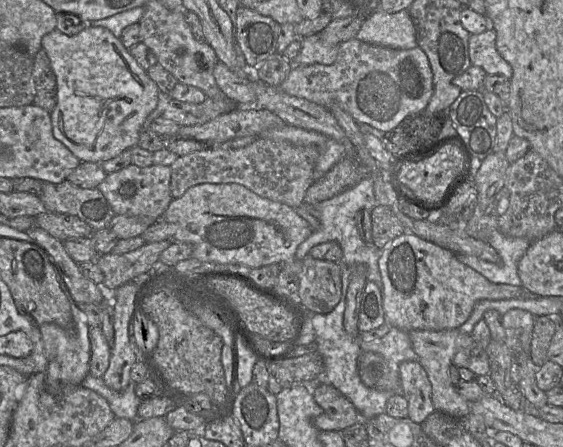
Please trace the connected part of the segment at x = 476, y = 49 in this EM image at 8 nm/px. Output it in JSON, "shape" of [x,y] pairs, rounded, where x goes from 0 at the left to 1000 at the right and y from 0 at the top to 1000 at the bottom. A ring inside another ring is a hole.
{"shape":[[[877,63],[853,76],[835,76],[831,116],[838,145],[854,150],[863,166],[892,168],[908,179],[909,150],[881,110]]]}

